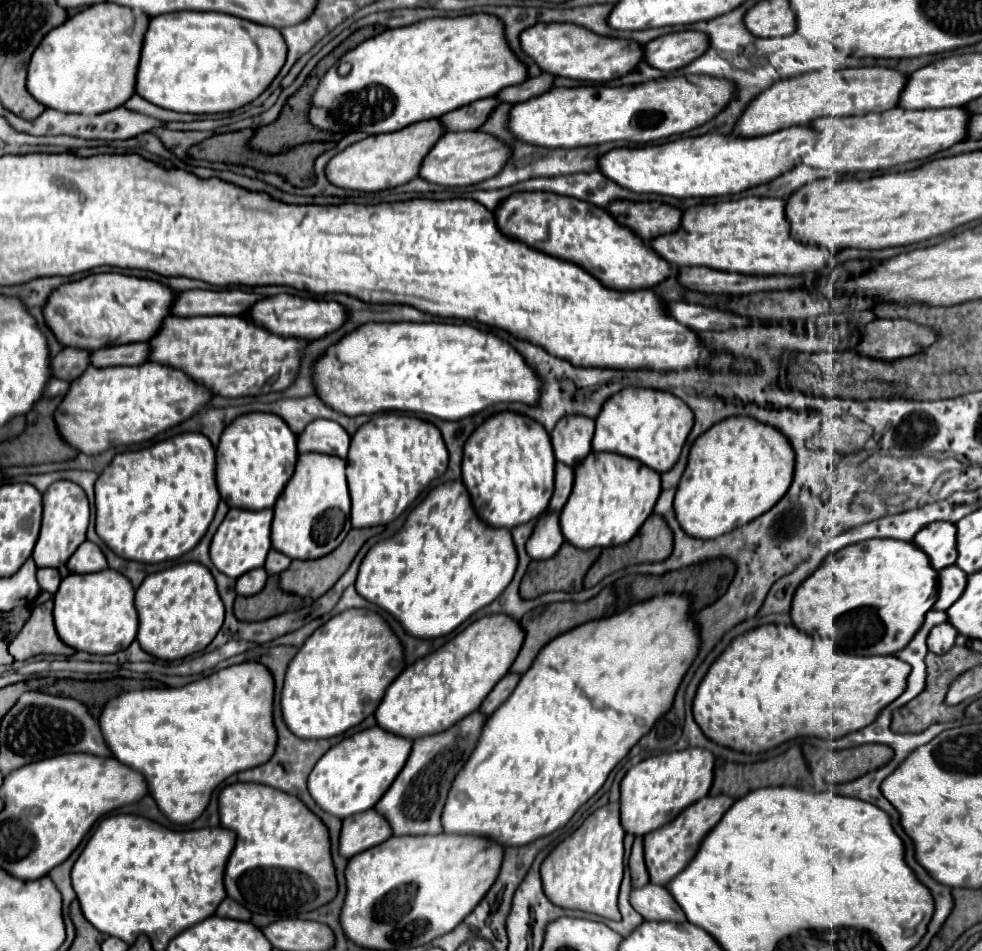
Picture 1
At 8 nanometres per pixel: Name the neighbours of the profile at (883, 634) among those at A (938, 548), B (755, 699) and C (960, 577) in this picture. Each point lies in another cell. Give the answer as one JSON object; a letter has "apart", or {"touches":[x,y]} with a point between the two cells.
{"A":{"touches":[926,554]},"B":{"touches":[857,654]},"C":{"touches":[938,589]}}

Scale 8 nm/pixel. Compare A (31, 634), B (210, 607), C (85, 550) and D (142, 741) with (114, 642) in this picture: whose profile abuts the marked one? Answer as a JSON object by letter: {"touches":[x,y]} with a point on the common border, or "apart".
{"A":{"touches":[56,629]},"B":{"touches":[137,614]},"C":{"touches":[89,572]},"D":"apart"}

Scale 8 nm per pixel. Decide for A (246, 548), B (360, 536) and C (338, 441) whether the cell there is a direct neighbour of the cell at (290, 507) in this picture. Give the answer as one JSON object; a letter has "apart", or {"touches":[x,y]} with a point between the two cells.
{"A":{"touches":[270,528]},"B":{"touches":[323,555]},"C":{"touches":[324,454]}}

